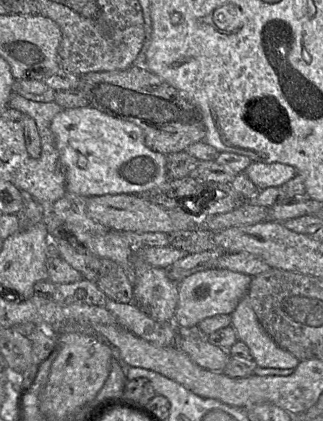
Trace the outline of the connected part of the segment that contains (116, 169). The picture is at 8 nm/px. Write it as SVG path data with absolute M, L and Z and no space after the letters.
M89 105L81 108L63 109L54 116L51 131L65 169L67 192L84 197L107 194L145 194L169 180L166 156L150 149L145 144L143 130L133 122L110 116Z

